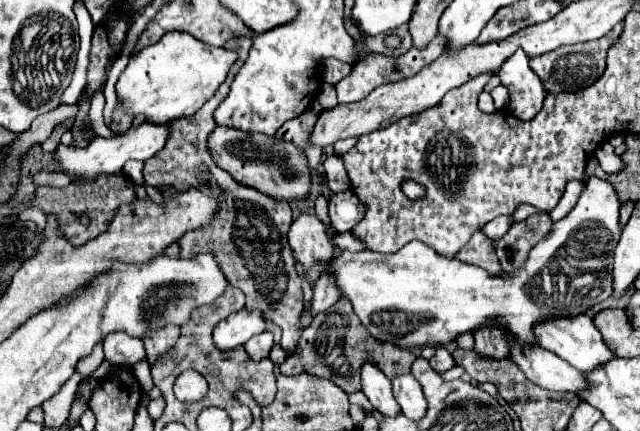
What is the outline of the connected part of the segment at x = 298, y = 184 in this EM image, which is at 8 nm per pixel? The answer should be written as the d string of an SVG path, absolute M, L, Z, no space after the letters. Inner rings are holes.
M216 126L214 132L208 136L208 152L214 156L214 162L222 170L232 174L234 180L262 190L276 200L306 198L310 192L312 172L308 168L306 156L300 152L300 148L280 138Z

